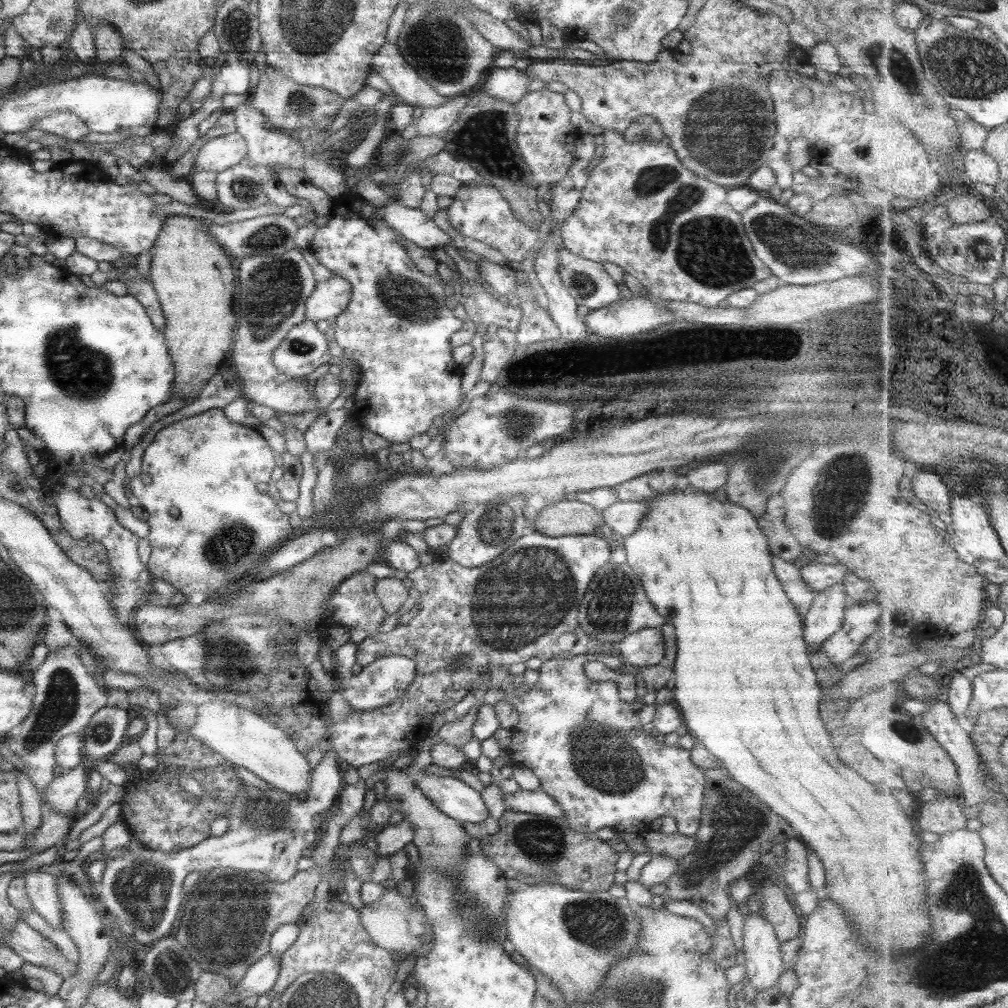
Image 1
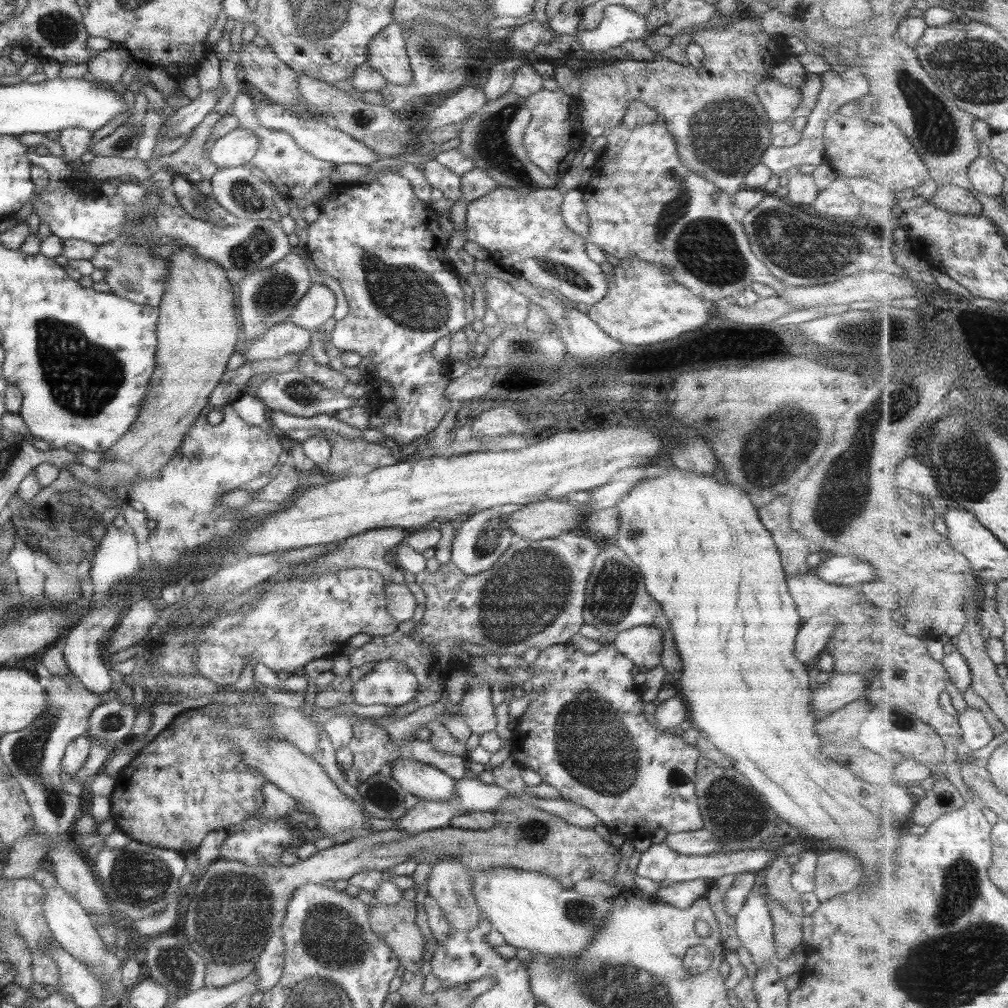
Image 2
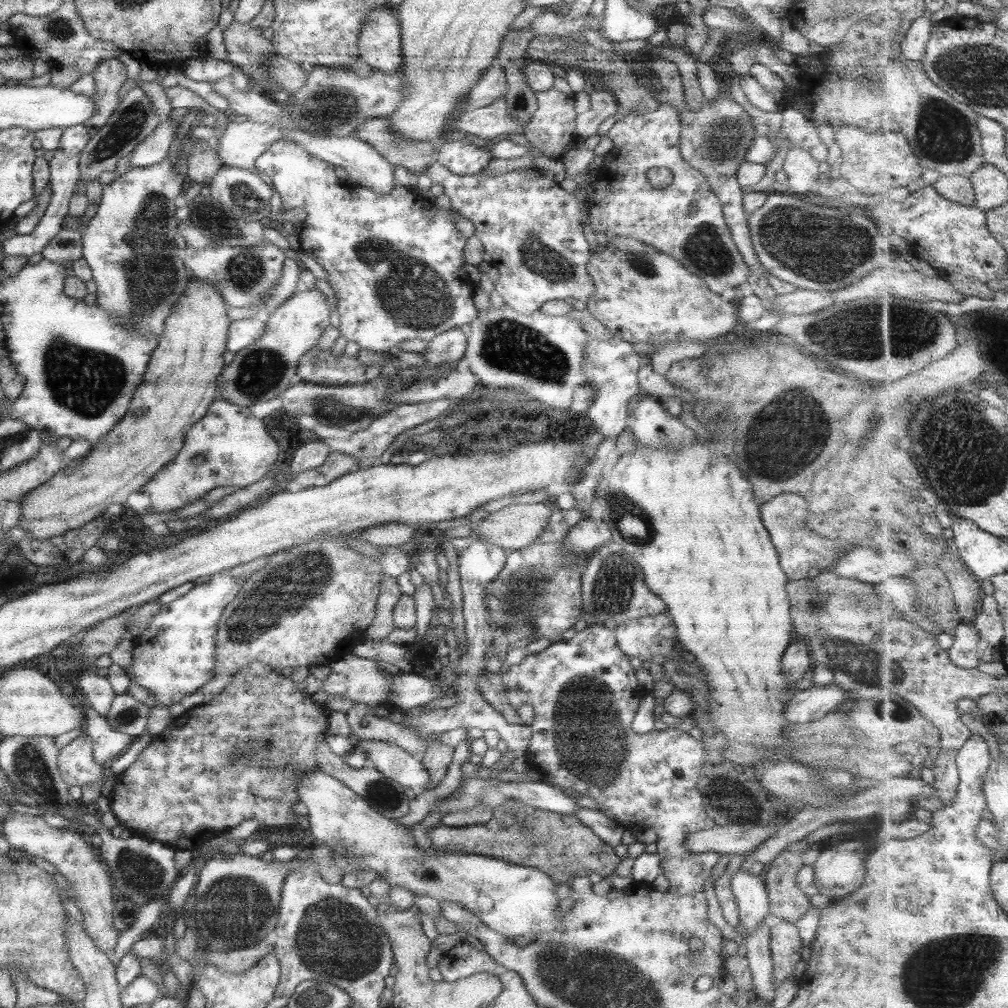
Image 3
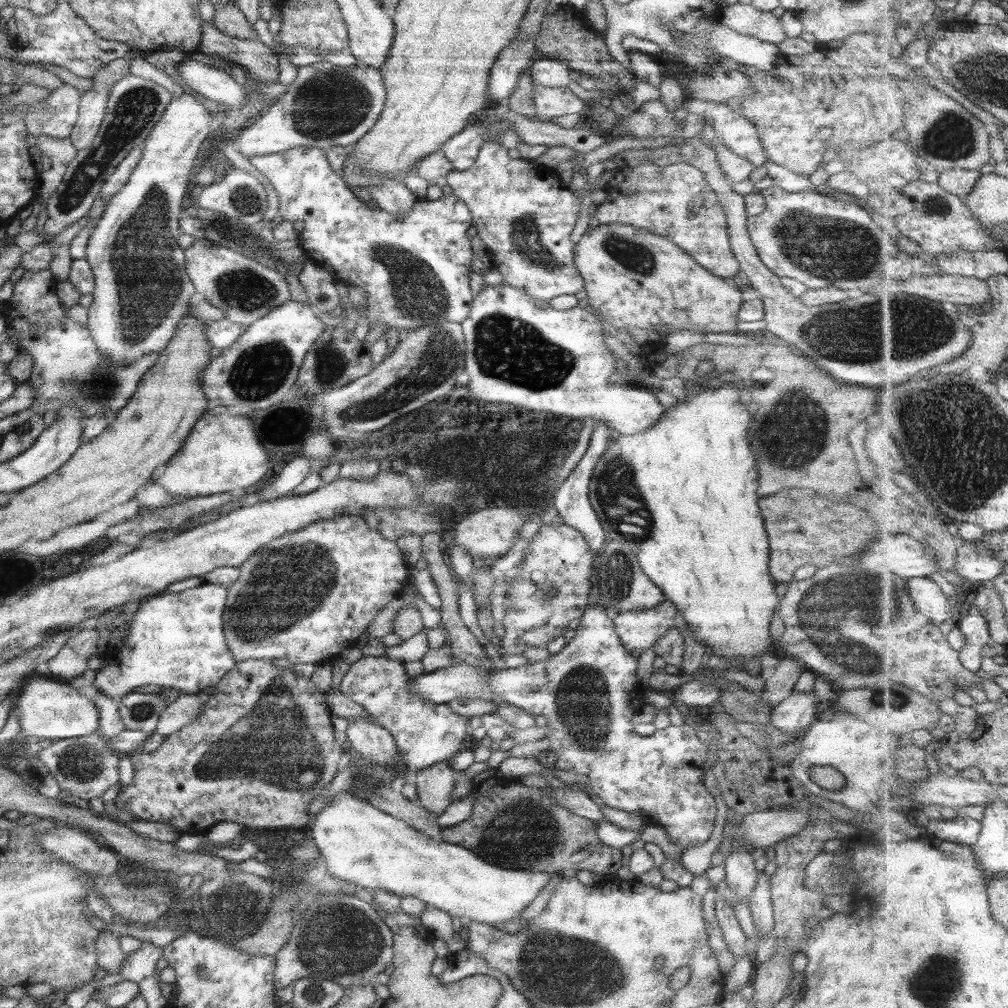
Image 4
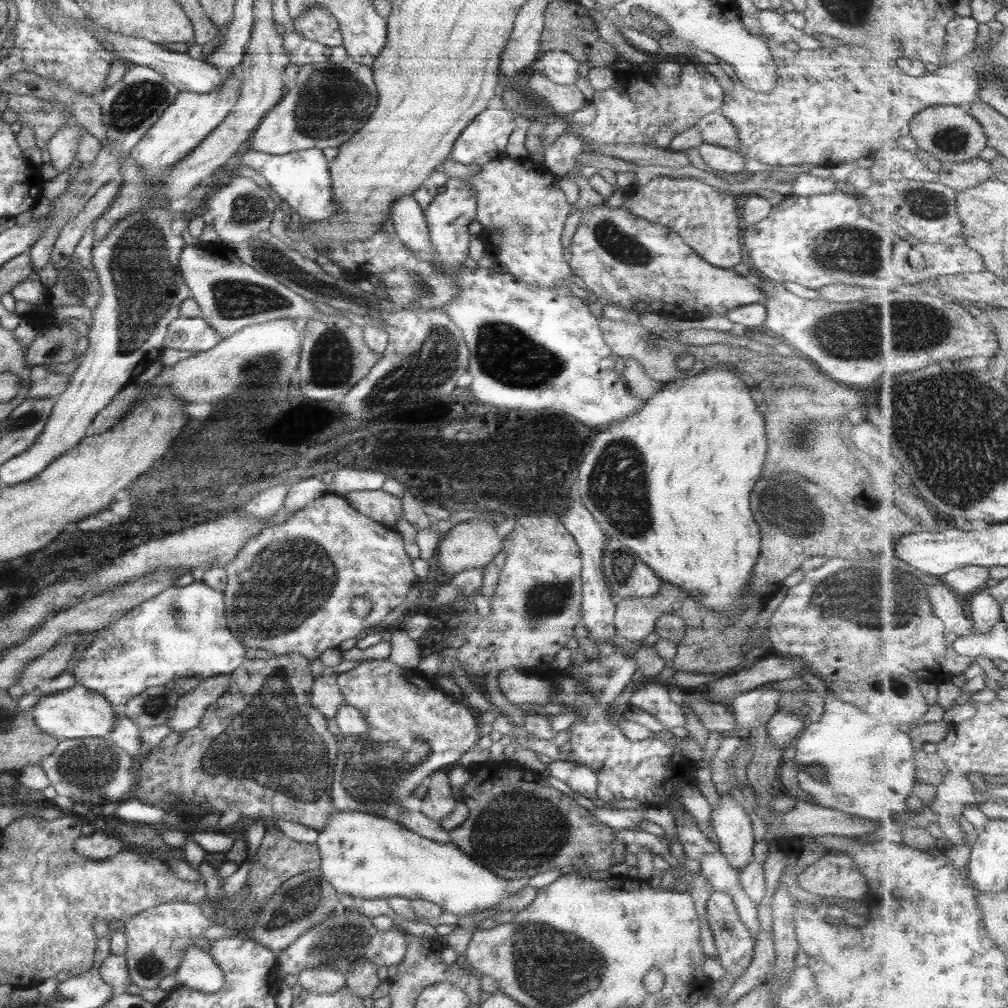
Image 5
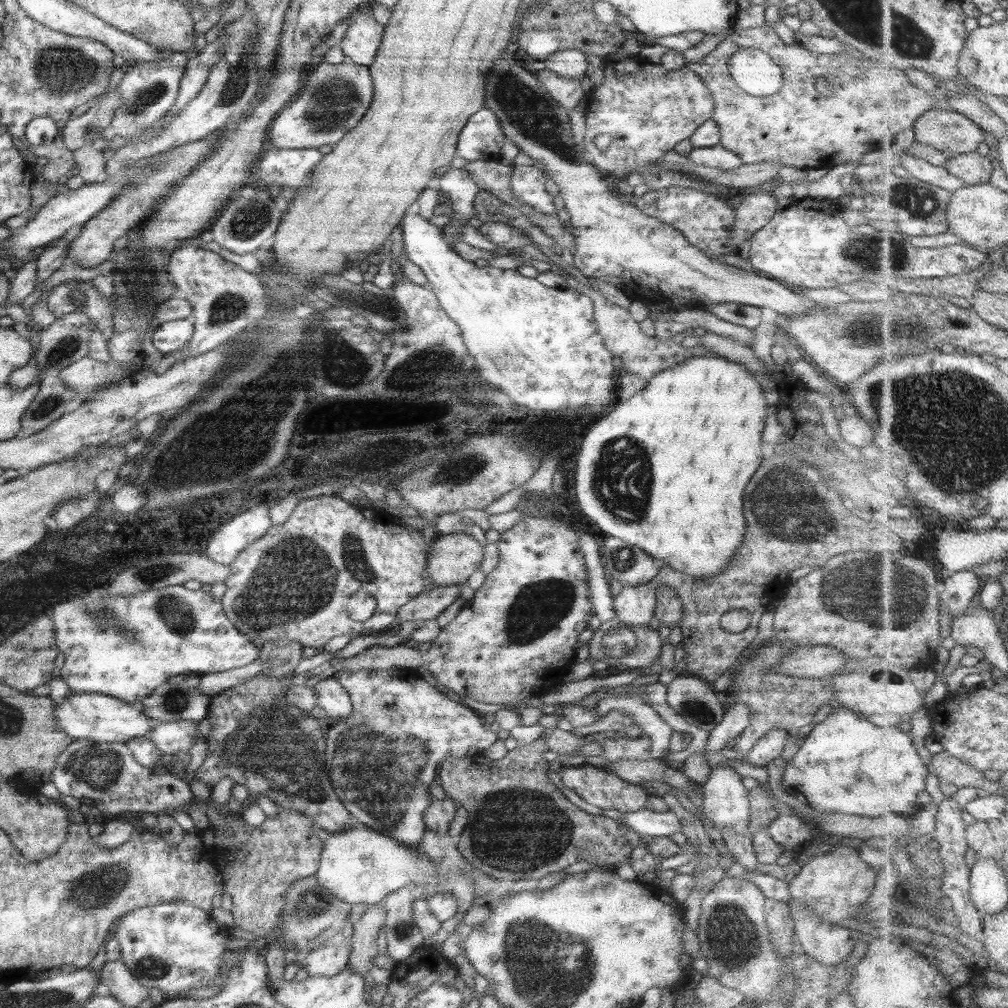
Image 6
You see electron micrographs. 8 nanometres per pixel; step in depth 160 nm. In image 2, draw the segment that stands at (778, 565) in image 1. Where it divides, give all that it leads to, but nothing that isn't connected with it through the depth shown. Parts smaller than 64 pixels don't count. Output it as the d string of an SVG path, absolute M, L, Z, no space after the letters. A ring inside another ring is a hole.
M812 571L786 575L786 587L801 621L818 614L828 614L836 620L834 633L829 637L822 652L833 658L832 670L835 672L834 674L855 673L864 676L866 691L863 697L869 703L883 702L883 706L891 704L891 706L903 707L904 710L915 715L924 723L931 725L942 736L950 756L963 750L965 743L959 719L944 711L943 704L939 705L939 696L946 692L945 688L947 688L947 682L951 680L951 675L945 671L941 662L934 659L927 640L920 638L916 629L911 628L903 616L896 615L891 609L885 612L883 609L869 604L858 591L857 585L843 587L837 584L827 584Z

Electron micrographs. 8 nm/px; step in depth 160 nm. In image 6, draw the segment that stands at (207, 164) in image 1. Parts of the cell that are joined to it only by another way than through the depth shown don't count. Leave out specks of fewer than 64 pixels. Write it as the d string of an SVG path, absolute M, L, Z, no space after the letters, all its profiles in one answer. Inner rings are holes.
M349 61L313 64L307 68L299 92L274 116L267 129L266 140L279 150L334 145L361 120L371 99L372 80L367 67Z

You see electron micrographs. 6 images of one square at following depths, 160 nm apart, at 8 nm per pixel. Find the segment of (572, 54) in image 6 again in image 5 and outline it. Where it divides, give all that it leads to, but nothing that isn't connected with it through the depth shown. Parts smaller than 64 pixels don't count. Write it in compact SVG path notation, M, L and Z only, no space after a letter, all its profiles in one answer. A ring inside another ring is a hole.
M551 50L540 54L529 66L528 73L538 72L553 84L569 86L578 78L576 59L567 52Z

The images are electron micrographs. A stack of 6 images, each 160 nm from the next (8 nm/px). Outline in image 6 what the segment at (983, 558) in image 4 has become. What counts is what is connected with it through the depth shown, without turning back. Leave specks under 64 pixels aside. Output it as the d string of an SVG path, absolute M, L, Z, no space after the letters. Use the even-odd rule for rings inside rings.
M961 571L945 575L942 578L944 591L941 593L949 616L952 621L955 617L969 612L970 602L981 592L985 581L975 571Z

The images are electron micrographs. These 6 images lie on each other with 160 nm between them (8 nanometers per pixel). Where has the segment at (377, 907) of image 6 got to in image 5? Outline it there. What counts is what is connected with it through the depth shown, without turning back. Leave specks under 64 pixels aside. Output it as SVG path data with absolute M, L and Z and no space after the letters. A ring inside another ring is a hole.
M364 958L354 962L344 976L345 989L361 999L370 997L380 984L375 965Z

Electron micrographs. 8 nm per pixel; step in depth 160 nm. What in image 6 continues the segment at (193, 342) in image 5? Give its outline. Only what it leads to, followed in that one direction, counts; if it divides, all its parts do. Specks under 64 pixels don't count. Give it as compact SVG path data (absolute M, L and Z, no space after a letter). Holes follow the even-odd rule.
M190 318L162 322L152 332L152 347L159 353L168 354L183 349L192 335Z

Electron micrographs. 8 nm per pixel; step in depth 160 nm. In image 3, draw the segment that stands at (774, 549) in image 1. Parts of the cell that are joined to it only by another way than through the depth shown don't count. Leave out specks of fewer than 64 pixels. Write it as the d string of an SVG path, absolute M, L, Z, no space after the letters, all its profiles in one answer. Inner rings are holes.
M779 494L759 505L759 518L777 553L778 565L789 581L804 579L811 567L819 571L829 570L839 558L839 546L842 544L838 540L821 538L807 528L804 521L807 512L805 500L797 494Z

